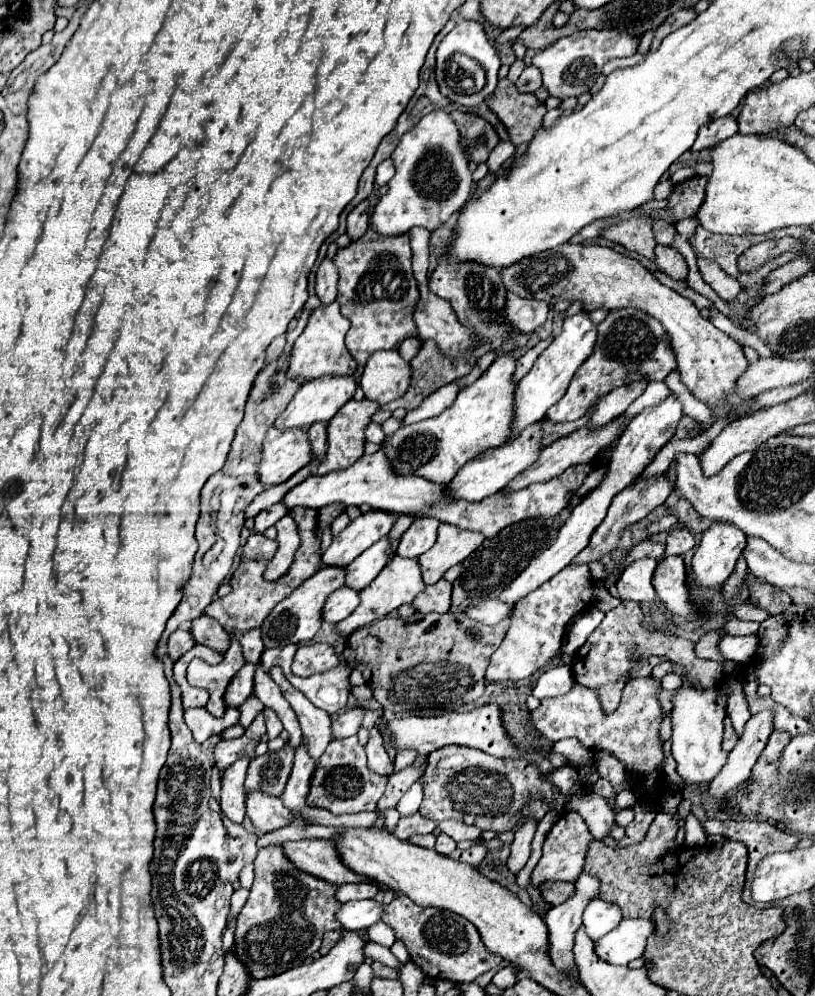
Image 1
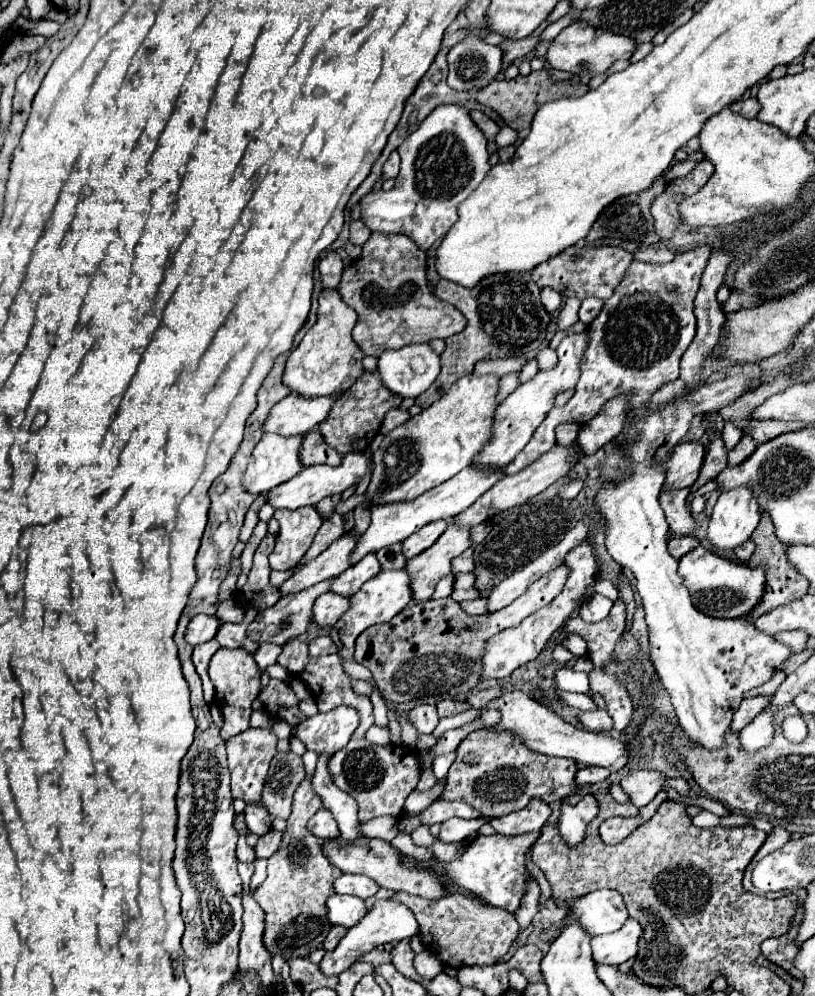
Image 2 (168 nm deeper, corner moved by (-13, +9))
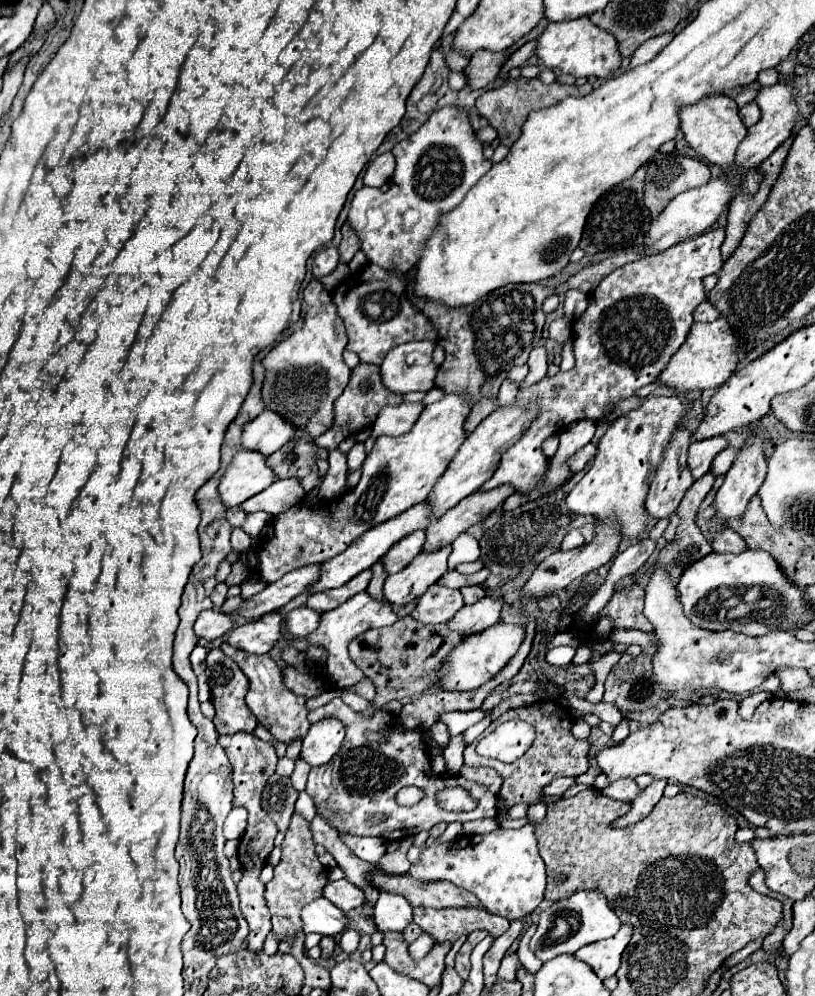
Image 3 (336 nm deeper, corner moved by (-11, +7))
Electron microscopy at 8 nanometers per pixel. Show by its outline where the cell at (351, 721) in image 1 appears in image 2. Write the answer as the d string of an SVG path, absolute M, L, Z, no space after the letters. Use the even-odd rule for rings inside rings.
M338 706L326 714L316 714L306 718L294 728L294 734L306 744L308 750L334 754L344 748L360 724L358 712L354 708Z

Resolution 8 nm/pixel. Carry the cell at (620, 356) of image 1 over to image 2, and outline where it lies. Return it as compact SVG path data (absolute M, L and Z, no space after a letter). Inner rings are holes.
M700 246L700 248L688 250L688 252L676 254L676 258L664 266L654 266L654 264L646 264L646 262L638 262L638 260L630 266L628 274L624 276L620 286L614 290L614 296L604 302L602 312L590 324L590 346L582 360L582 376L576 384L574 396L568 400L566 406L552 408L552 412L546 416L546 420L532 434L532 440L526 444L526 448L514 458L514 462L510 462L510 466L506 468L506 474L520 472L522 468L526 468L534 460L538 460L544 452L548 452L556 444L555 428L558 424L562 424L562 422L586 424L588 420L592 420L598 414L598 410L602 408L602 404L606 400L610 400L612 396L618 396L618 394L632 392L638 402L646 402L662 384L678 378L680 360L696 336L696 316L692 312L692 308L694 308L692 302L700 288L700 276L708 264L708 258L710 258L710 246Z

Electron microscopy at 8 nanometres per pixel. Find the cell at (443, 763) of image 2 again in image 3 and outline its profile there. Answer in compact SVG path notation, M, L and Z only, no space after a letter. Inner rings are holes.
M484 718L484 720L480 720L478 724L474 724L474 726L470 726L466 732L464 732L464 738L466 738L466 744L470 744L472 740L476 740L488 726L490 726L492 722L488 720L488 718Z

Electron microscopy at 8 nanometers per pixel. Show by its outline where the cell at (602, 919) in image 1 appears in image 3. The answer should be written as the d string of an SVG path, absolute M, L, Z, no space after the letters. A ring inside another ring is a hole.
M580 890L540 912L538 930L530 940L530 950L536 954L536 958L548 962L560 954L574 954L586 944L610 938L620 930L620 926L620 918L610 910L606 898L598 890Z

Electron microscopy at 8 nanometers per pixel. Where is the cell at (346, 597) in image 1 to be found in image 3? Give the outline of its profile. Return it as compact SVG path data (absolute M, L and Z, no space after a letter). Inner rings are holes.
M306 606L290 610L284 616L284 630L292 634L294 638L306 638L312 630L316 630L320 620L320 614L314 610L308 610Z

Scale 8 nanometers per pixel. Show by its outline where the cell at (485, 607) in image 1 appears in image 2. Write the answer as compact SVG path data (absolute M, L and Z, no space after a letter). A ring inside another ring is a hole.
M478 598L478 600L468 600L468 602L462 602L460 604L468 614L486 614L488 608L486 608L486 598Z

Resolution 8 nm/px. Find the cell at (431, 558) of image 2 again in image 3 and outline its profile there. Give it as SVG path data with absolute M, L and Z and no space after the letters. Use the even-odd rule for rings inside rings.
M452 546L436 550L430 554L418 554L402 572L392 574L384 580L384 600L390 604L408 604L432 584L436 584L448 570L446 562L452 552Z

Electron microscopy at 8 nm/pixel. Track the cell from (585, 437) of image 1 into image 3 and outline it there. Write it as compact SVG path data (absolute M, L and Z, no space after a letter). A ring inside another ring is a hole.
M498 486L490 492L470 494L468 498L458 502L454 508L450 508L440 520L434 520L434 524L424 530L426 532L424 552L434 552L438 548L452 544L462 532L478 524L484 516L488 516L512 494L514 494L512 486Z

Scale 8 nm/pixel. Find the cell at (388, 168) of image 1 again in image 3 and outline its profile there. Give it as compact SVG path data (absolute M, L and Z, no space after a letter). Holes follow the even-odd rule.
M392 152L376 156L376 160L372 160L372 164L368 166L368 170L364 174L364 186L380 188L384 182L390 180L394 166L396 166L396 160L394 160Z

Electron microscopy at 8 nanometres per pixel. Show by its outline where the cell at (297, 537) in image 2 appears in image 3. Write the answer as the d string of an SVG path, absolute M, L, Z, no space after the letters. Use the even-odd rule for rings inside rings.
M446 394L440 402L424 408L408 434L398 438L380 436L376 440L372 452L362 464L360 482L350 492L334 502L318 502L316 506L302 500L290 510L278 514L274 518L274 538L256 546L258 566L254 572L260 580L270 584L300 566L326 562L366 530L424 502L464 442L464 420L468 414L470 406L462 394Z

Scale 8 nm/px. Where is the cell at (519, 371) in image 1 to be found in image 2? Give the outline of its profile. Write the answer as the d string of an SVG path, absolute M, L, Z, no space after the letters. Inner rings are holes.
M510 372L510 374L506 374L506 376L502 376L502 380L500 380L500 392L498 392L498 400L502 402L504 398L508 398L514 390L516 390L516 386L520 384L520 372Z

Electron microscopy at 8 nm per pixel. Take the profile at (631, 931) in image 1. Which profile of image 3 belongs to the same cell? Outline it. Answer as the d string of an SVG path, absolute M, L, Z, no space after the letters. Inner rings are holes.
M622 926L612 938L592 942L592 944L580 948L574 956L578 960L586 962L600 980L606 980L606 978L614 976L616 970L620 968L620 956L630 942L630 934L632 934L632 928Z

